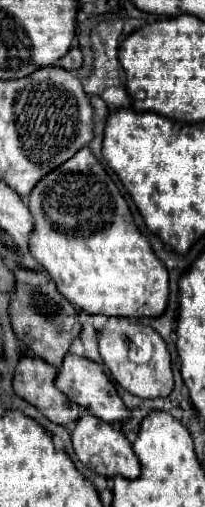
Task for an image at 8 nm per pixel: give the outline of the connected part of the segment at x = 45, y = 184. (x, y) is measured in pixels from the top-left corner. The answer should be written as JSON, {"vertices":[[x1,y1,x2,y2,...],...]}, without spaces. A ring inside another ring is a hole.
{"vertices":[[83,147,71,161,35,185,29,211,35,217,31,255,41,261,77,311,131,319,165,313,169,301,167,269,137,229,127,201,123,215,123,195,89,147]]}

